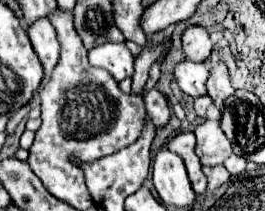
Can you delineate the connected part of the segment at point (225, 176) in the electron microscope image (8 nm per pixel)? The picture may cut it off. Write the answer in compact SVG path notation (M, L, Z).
M214 166L214 168L204 168L204 174L208 178L208 190L216 190L222 184L226 184L230 180L230 174L224 166Z

